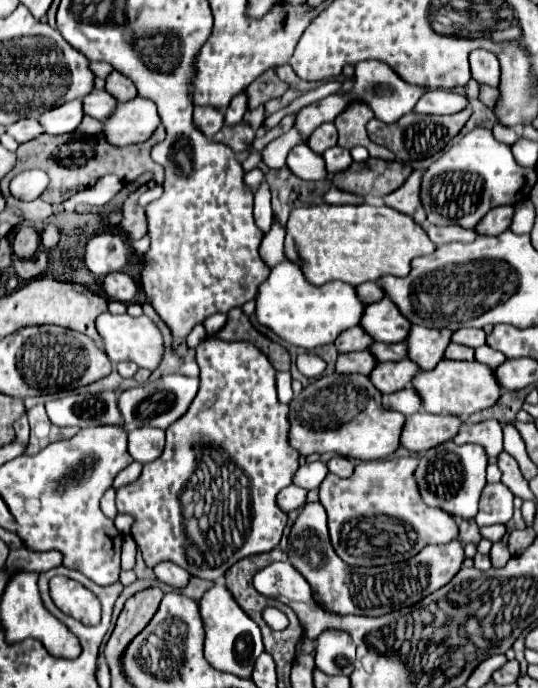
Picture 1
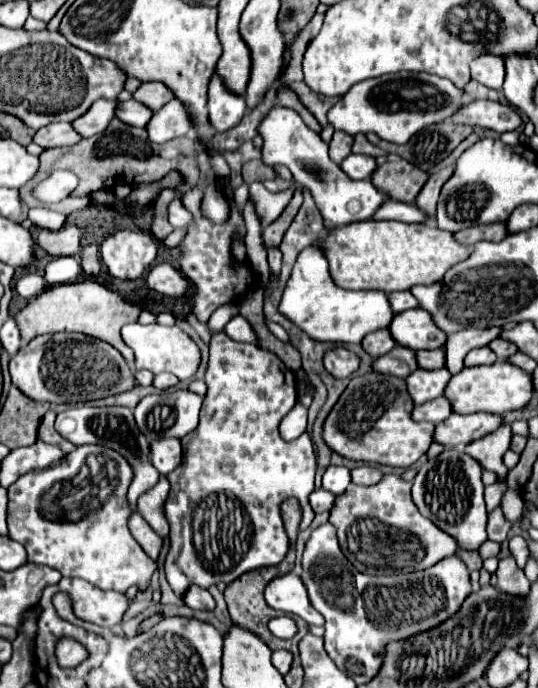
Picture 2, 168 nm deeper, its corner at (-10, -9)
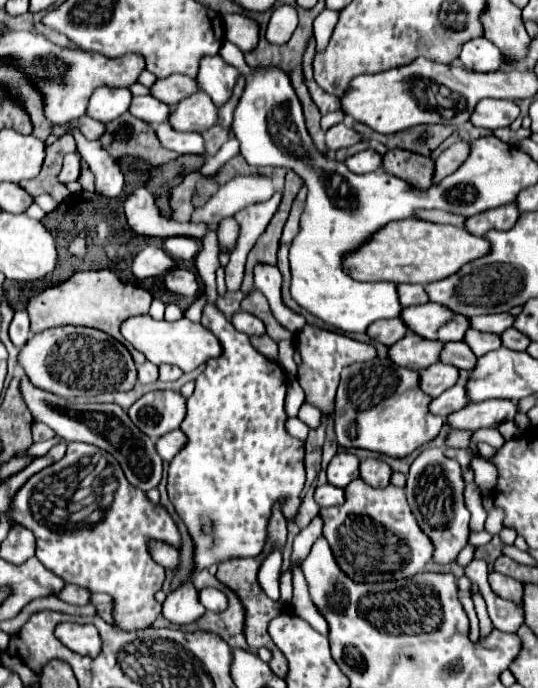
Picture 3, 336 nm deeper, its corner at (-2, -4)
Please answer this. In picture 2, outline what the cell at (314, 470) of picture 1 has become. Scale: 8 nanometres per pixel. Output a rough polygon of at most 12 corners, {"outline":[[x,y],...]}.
{"outline":[[328,467],[322,489],[340,495],[350,485],[346,467]]}

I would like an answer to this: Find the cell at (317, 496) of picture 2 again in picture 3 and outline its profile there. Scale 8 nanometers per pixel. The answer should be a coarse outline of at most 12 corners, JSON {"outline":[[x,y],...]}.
{"outline":[[332,484],[318,486],[320,506],[344,504],[344,490]]}

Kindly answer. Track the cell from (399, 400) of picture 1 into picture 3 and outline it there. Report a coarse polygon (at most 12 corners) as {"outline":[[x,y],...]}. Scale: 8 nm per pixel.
{"outline":[[462,382],[430,402],[430,412],[442,418],[468,406]]}

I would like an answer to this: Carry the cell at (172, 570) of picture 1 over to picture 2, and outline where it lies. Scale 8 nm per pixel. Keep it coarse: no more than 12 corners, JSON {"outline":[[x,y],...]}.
{"outline":[[190,585],[182,601],[192,609],[214,609],[208,589]]}

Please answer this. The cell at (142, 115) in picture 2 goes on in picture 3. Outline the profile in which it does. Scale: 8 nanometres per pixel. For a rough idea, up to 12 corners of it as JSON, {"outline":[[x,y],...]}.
{"outline":[[134,96],[132,114],[148,124],[166,122],[172,106]]}

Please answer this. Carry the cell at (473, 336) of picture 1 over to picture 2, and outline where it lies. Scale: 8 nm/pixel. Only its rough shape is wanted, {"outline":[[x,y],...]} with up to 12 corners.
{"outline":[[494,339],[488,347],[498,355],[506,359],[516,353],[516,347],[504,339]]}

